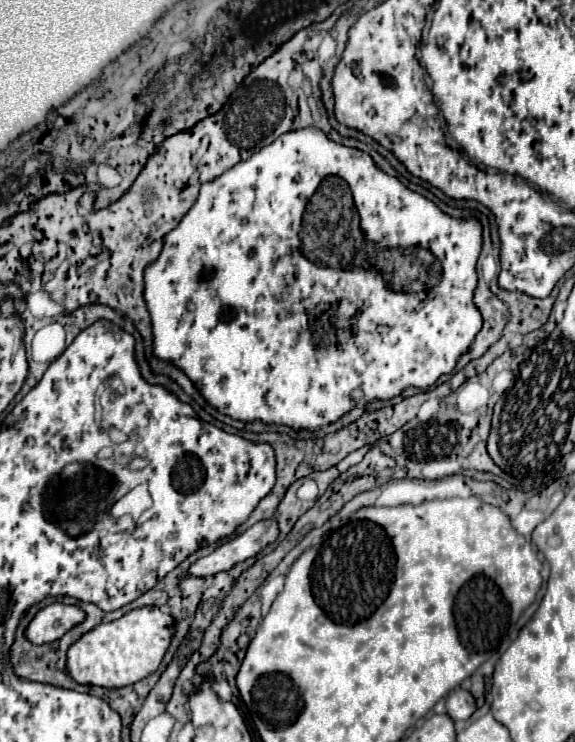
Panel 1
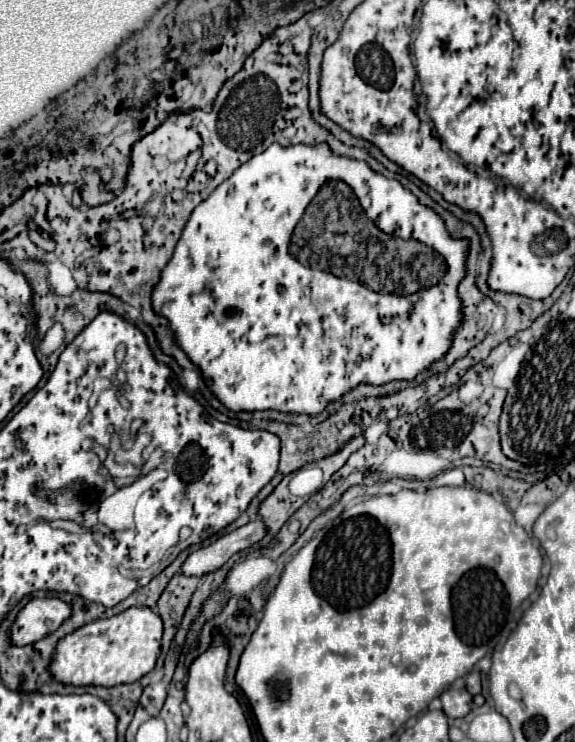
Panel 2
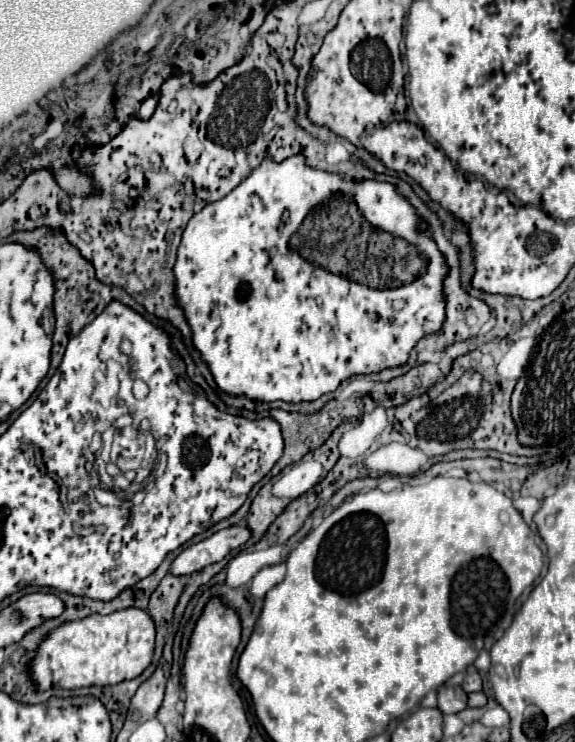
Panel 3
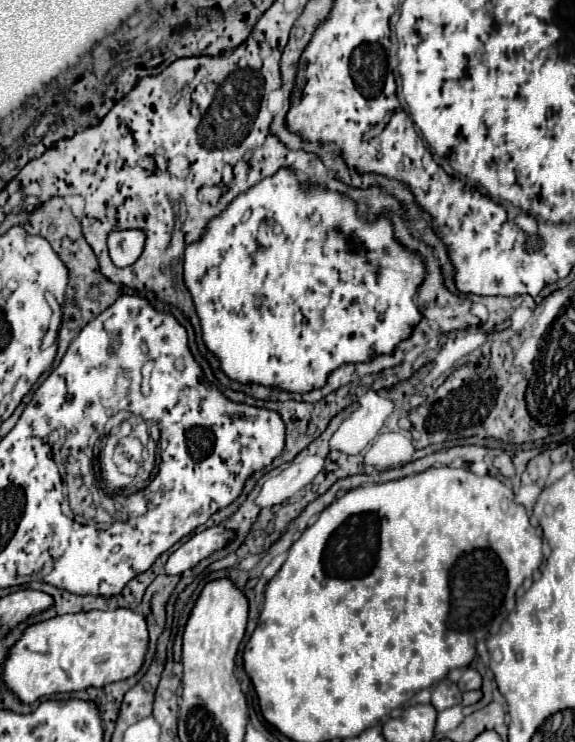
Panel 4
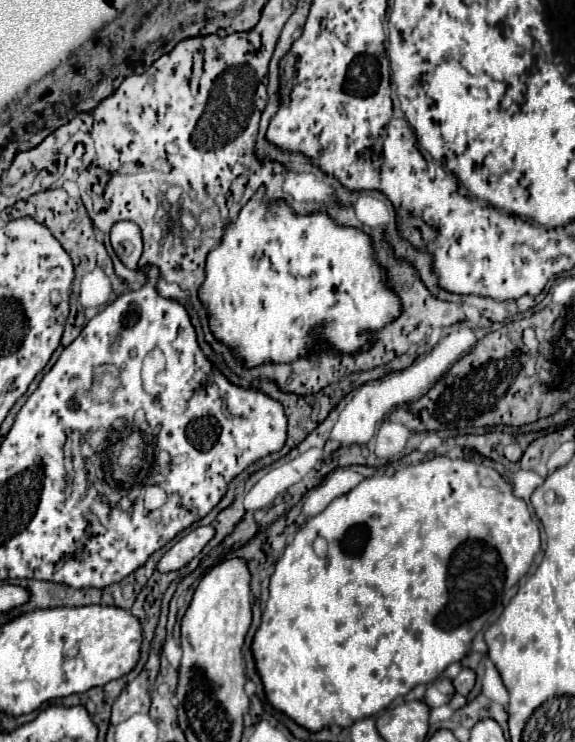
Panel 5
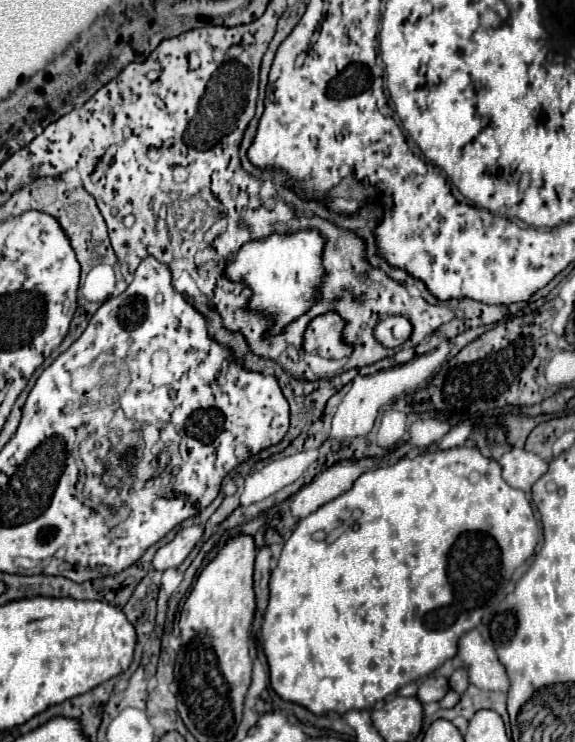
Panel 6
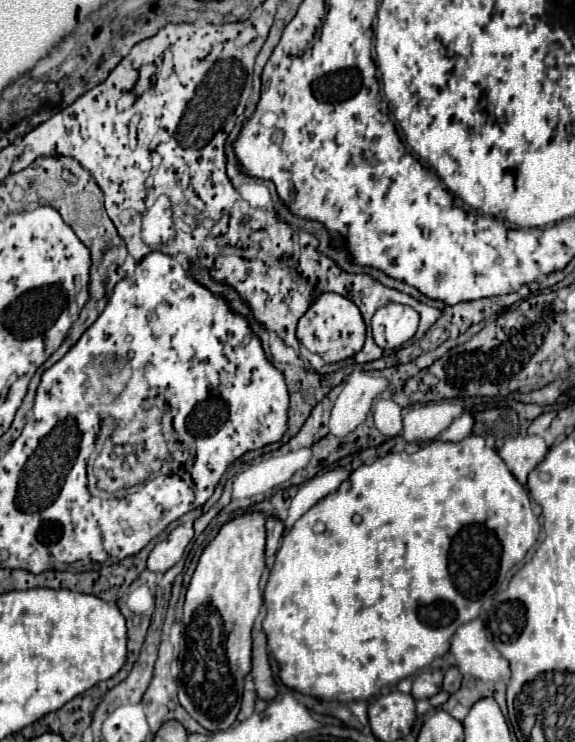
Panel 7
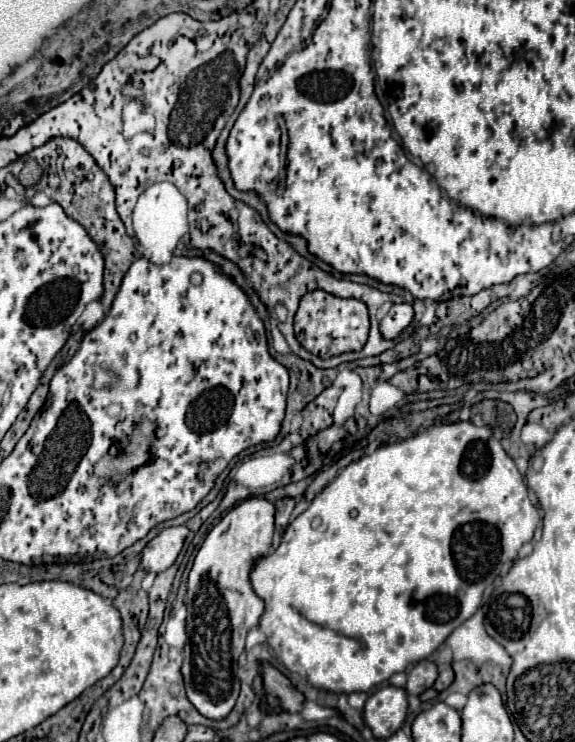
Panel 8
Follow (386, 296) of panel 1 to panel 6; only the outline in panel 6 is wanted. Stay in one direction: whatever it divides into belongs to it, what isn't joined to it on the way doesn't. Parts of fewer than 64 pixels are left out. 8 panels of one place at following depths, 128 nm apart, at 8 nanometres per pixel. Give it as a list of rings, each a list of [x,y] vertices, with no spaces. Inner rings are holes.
[[[314,228],[298,230],[298,232],[292,232],[292,234],[274,232],[274,234],[266,236],[264,240],[246,242],[234,254],[234,258],[228,260],[228,264],[224,268],[224,276],[232,282],[244,282],[252,290],[252,296],[248,300],[248,310],[250,312],[262,312],[272,320],[272,326],[264,332],[264,336],[280,334],[288,324],[298,320],[302,314],[306,314],[320,300],[320,284],[322,284],[322,278],[324,278],[324,266],[322,266],[324,244],[326,244],[326,238]]]

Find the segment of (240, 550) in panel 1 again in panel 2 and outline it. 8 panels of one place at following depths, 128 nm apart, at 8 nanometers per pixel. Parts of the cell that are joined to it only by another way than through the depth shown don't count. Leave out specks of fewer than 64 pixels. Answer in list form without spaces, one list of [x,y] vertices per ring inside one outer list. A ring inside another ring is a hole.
[[[260,518],[254,522],[248,522],[246,526],[220,536],[210,546],[192,552],[182,566],[182,574],[186,574],[186,576],[210,574],[210,572],[222,568],[240,550],[246,550],[246,548],[254,546],[256,542],[260,542],[264,536],[266,536],[266,524]]]

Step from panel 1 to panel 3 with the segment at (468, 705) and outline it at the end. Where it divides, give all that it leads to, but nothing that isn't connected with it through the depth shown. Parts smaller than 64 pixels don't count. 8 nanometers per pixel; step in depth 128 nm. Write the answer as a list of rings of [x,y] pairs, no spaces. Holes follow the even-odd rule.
[[[440,686],[438,688],[438,708],[444,714],[458,714],[462,712],[468,704],[466,704],[468,694],[460,688],[460,686]]]

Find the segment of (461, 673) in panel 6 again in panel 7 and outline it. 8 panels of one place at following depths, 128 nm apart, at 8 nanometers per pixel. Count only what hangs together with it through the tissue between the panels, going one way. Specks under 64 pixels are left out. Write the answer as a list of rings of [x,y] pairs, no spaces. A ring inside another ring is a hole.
[[[448,668],[448,672],[444,674],[444,684],[442,688],[448,692],[448,694],[454,694],[462,684],[462,674],[458,668]]]

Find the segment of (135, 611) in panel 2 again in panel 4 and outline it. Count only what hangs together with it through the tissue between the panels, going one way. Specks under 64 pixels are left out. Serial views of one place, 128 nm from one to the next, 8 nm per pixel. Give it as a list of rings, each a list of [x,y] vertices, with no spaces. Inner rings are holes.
[[[90,610],[64,614],[26,628],[22,638],[10,648],[2,678],[6,686],[26,704],[56,692],[76,692],[90,686],[102,688],[110,682],[134,676],[148,650],[148,628],[142,614],[116,610]]]

